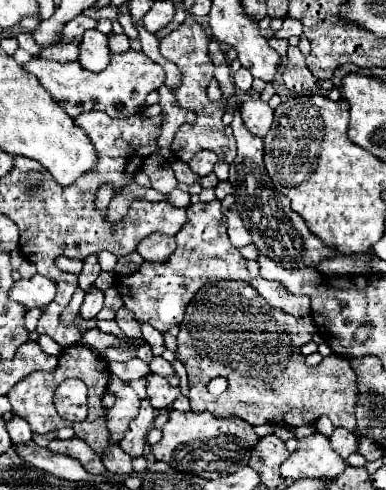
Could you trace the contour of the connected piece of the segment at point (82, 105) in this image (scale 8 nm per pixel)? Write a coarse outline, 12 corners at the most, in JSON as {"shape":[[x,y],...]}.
{"shape":[[132,49],[90,73],[40,57],[34,73],[72,117],[138,115],[164,69]]}

